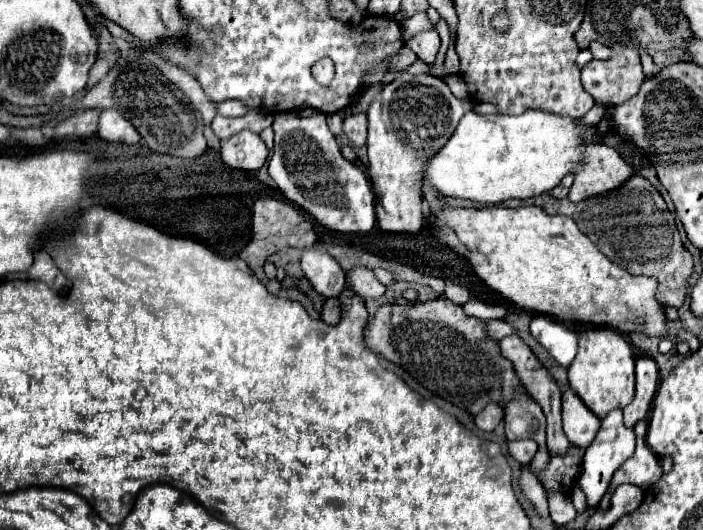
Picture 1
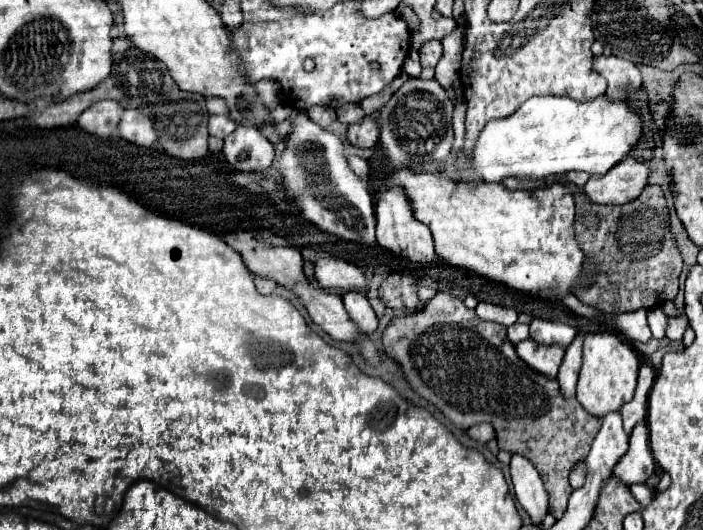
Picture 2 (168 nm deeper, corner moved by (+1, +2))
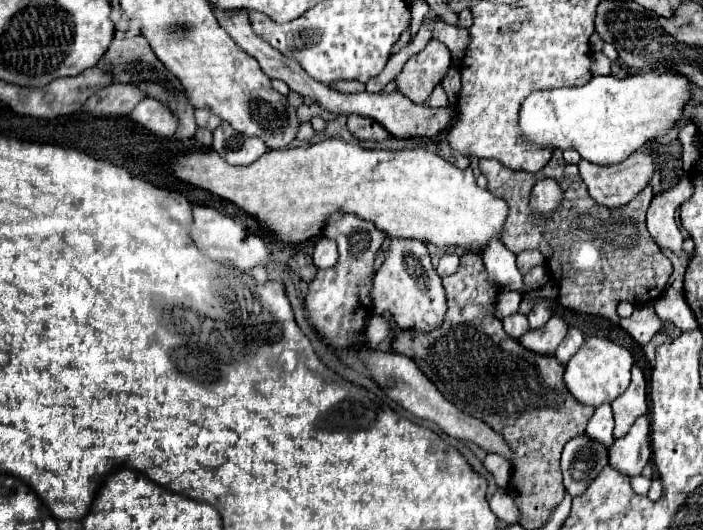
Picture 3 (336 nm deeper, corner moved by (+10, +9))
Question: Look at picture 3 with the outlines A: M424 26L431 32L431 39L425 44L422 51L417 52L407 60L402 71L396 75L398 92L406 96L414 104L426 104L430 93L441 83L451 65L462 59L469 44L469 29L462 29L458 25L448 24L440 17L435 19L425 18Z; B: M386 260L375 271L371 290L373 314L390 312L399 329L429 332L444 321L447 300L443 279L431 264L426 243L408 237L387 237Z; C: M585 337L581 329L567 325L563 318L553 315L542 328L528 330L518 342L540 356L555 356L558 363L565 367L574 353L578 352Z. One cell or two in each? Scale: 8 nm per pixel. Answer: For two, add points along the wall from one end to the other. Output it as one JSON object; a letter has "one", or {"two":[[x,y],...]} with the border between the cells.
{"A":{"two":[[431,39],[438,39],[455,60]]},"B":"one","C":{"two":[[569,325],[565,335],[555,348],[553,355]]}}

